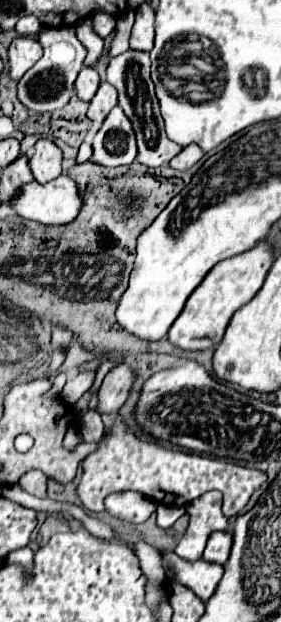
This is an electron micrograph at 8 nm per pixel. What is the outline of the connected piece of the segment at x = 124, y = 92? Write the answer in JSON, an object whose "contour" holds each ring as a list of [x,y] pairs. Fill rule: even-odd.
{"contour":[[[128,50],[128,52],[112,58],[106,74],[108,74],[108,82],[118,90],[120,108],[124,110],[124,114],[128,116],[128,120],[132,122],[132,128],[136,132],[136,144],[138,144],[136,160],[148,168],[166,166],[182,148],[180,148],[180,144],[170,142],[164,132],[164,120],[160,116],[158,98],[154,92],[154,84],[150,80],[150,56],[144,52]]]}

